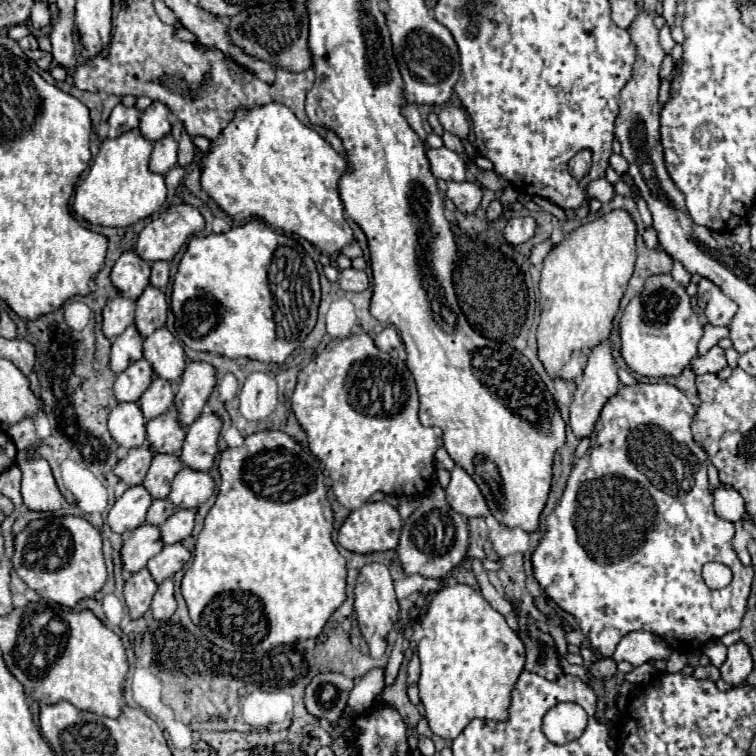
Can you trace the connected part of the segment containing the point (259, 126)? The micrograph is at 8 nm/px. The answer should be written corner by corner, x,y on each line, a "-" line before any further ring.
272,102
240,110
224,134
210,142
202,186
234,220
256,216
276,230
306,238
326,254
340,254
356,242
338,194
338,182
348,170
346,158
316,130
304,126
288,106

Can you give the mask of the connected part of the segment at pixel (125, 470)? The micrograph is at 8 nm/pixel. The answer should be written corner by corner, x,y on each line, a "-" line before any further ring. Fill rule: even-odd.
148,444
138,446
136,450
128,452
128,456
124,458
124,462
120,462
114,468
114,472
128,486
140,484
146,478
146,472
148,472
148,466
150,466
152,458
154,458
154,454
152,454
152,450
148,450

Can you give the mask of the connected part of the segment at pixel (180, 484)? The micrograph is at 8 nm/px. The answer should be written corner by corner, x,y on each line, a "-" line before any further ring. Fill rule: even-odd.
184,466
174,478
168,498
176,504
176,508
198,508
214,494
214,486
210,472
188,470
188,466

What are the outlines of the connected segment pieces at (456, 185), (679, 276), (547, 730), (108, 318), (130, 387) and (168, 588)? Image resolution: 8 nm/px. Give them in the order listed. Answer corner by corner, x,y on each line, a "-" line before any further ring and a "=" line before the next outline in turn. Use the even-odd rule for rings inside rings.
448,182
448,198
460,212
472,214
482,200
482,188
474,182
=
674,262
674,268
672,268
672,278
680,284
680,286
688,286
690,284
690,274
684,270
684,266
680,262
=
550,708
550,712
544,716
542,732
554,744
568,744
584,734
586,724
586,712
556,712
=
116,292
116,296
112,296
104,306
104,322
102,322
104,336
110,340
120,336
130,324
134,324
134,314
136,314
136,302
=
138,360
120,372
114,382
114,394
118,402
136,402
144,390
148,390
152,376
152,366
148,366
144,360
=
164,580
152,600
152,614
156,620
168,620
176,610
176,598
174,598
174,580

